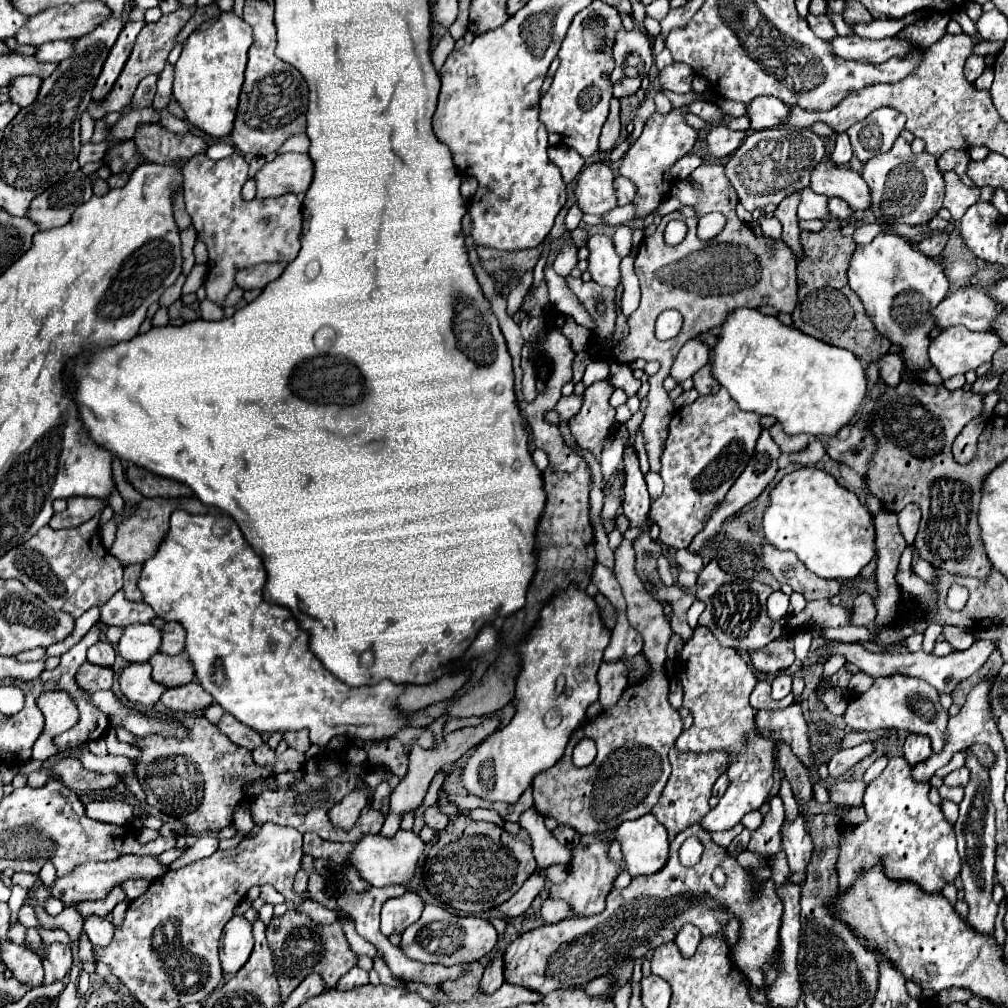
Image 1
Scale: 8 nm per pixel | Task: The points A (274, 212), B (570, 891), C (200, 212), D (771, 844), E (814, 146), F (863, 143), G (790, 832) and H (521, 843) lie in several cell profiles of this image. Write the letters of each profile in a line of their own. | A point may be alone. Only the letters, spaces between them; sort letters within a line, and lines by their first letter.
A C
B
D
E
F
G
H

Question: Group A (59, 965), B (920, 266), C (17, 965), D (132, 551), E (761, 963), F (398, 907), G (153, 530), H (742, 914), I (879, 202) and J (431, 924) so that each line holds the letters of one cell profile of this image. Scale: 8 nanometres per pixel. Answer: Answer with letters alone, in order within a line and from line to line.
A
B
C
D G
E H
F
I
J

